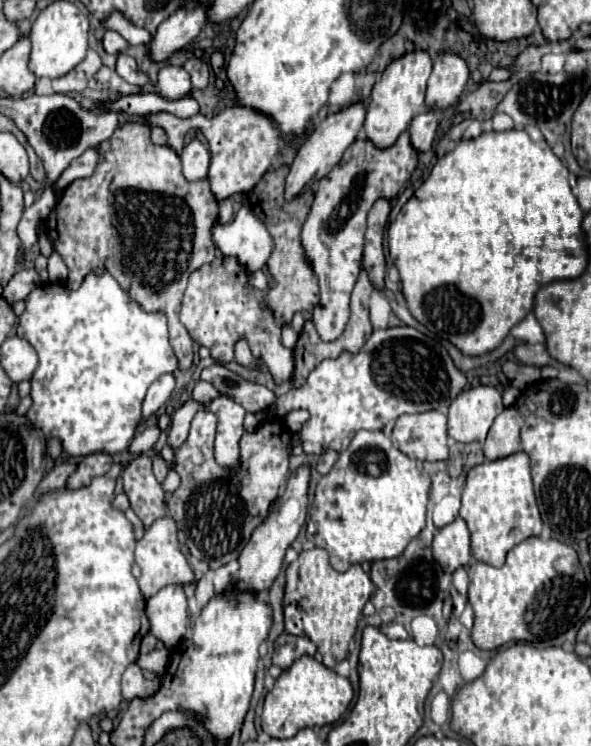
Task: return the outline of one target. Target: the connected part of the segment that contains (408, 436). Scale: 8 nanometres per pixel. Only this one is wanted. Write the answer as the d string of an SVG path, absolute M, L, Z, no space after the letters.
M440 411L398 417L392 437L396 439L398 449L412 459L418 461L448 459L446 415Z

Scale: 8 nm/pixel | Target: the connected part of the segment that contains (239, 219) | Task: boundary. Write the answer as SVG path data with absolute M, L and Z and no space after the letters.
M242 205L234 221L228 225L214 225L214 243L224 255L232 255L250 271L264 269L268 257L274 251L274 241L266 225L252 213L248 205Z

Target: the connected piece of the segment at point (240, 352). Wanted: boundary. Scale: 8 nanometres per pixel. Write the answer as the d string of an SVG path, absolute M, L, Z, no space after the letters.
M244 339L236 343L236 363L250 369L250 371L260 369L260 367L254 367L254 355L250 353L250 347L248 347L248 343Z

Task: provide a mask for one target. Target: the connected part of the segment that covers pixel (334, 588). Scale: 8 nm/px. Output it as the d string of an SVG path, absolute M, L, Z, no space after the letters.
M320 547L310 551L302 551L296 561L292 561L286 569L286 593L284 593L284 621L286 631L292 635L310 637L318 653L322 655L322 663L328 669L334 669L338 675L348 677L350 667L346 659L348 643L356 633L358 619L366 601L376 591L376 585L370 581L368 573L362 571L360 565L352 565L348 571L338 573L332 569L328 561L328 553Z

